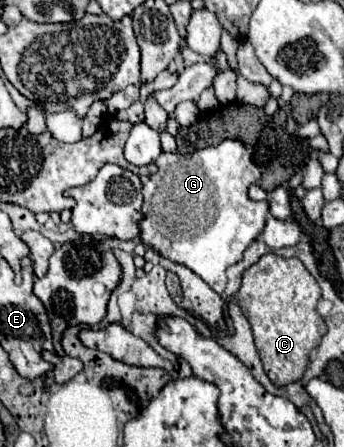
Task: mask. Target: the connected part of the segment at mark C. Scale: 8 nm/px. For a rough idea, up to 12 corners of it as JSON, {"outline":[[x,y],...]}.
{"outline":[[267,253],[233,295],[277,387],[303,377],[327,331],[321,289]]}

